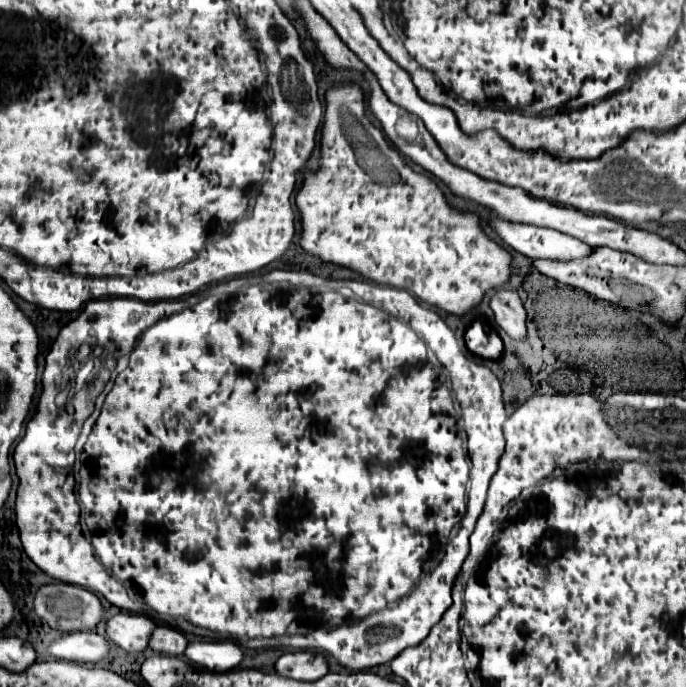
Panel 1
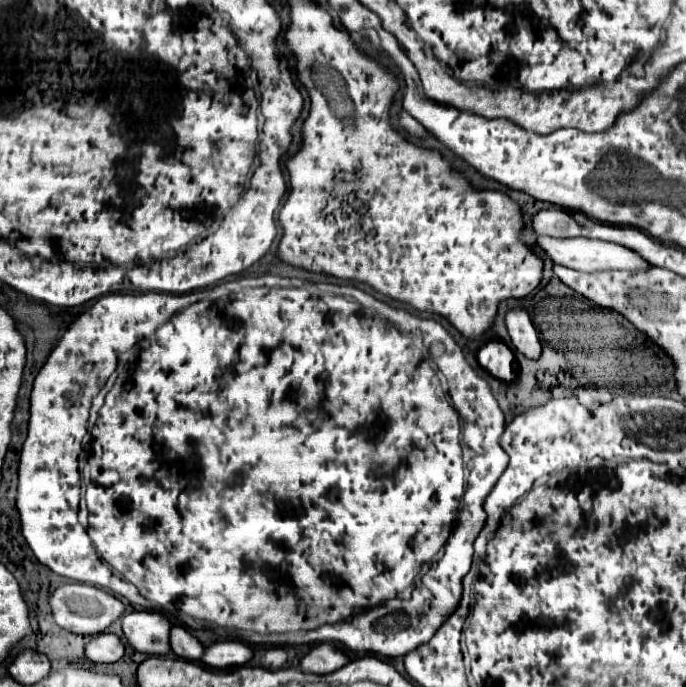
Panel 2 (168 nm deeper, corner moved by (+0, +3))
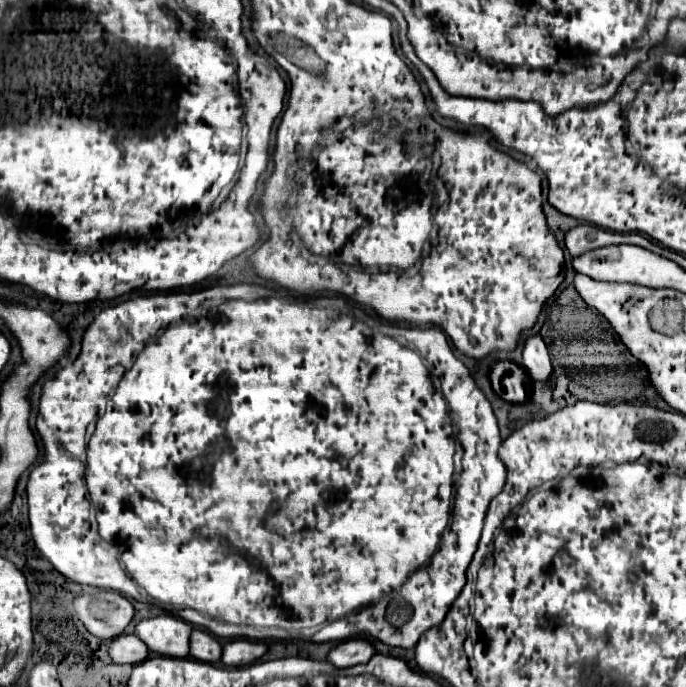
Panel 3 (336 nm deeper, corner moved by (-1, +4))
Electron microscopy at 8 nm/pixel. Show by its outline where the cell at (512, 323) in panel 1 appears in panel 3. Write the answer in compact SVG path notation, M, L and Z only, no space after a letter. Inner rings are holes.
M541 336L527 338L525 348L523 348L523 366L529 372L529 376L537 382L547 382L551 378L553 366L551 366L551 358Z

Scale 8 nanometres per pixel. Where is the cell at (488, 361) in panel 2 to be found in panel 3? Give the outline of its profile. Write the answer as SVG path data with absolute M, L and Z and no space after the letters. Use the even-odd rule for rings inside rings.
M509 360L497 362L489 378L491 378L493 390L497 392L497 396L509 404L525 404L531 396L533 380L521 366Z

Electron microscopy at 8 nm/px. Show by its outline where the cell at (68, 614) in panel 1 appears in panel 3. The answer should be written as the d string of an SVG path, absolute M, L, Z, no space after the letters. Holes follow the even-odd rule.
M99 590L95 594L81 594L75 600L75 610L85 628L103 640L113 640L123 634L135 616L133 604L119 592Z

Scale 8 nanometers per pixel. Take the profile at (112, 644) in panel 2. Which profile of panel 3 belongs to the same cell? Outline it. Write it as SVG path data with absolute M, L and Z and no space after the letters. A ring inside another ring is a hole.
M121 634L109 642L109 656L117 664L141 664L149 658L149 648L145 642L141 642L139 636Z

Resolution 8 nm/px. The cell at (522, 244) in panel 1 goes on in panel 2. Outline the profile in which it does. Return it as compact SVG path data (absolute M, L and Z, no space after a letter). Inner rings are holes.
M536 235L534 245L540 247L554 263L576 269L576 271L600 271L600 269L628 269L628 271L640 271L640 267L648 267L644 259L638 259L634 251L628 251L626 247L620 247L616 243L598 241L598 239L586 239L586 237L570 237L570 239L556 239L548 235Z

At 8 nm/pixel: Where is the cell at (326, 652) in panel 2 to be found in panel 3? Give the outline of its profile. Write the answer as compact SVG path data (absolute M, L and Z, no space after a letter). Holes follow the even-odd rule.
M353 638L353 640L347 640L347 642L341 642L339 646L335 646L327 660L331 664L335 664L337 668L349 668L349 666L355 666L355 664L365 664L371 660L371 656L375 654L375 646L365 640L365 638Z

